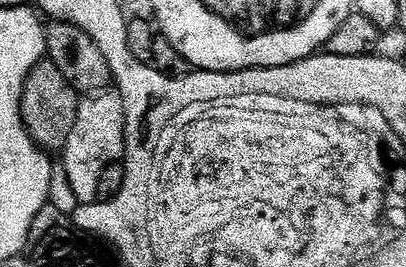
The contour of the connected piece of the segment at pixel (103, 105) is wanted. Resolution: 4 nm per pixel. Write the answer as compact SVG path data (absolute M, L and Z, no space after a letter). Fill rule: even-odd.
M108 90L101 94L83 97L76 114L76 122L65 144L62 167L73 187L74 196L80 204L95 203L99 196L98 179L110 164L123 159L125 148L125 104L119 92Z

